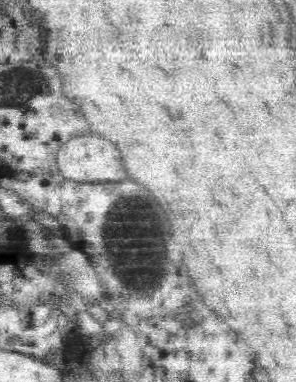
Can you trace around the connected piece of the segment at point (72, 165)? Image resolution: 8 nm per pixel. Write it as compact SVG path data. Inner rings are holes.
M80 132L67 140L57 152L57 166L66 178L73 178L88 184L92 182L120 181L128 178L128 172L122 166L122 156L116 144L110 140L94 134L94 132Z

